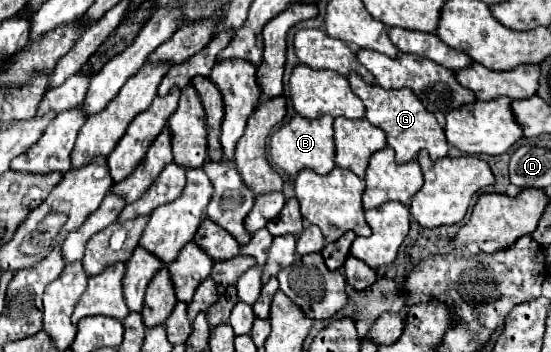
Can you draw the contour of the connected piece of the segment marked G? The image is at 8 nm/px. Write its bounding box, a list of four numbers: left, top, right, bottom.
[348,74,448,164]

